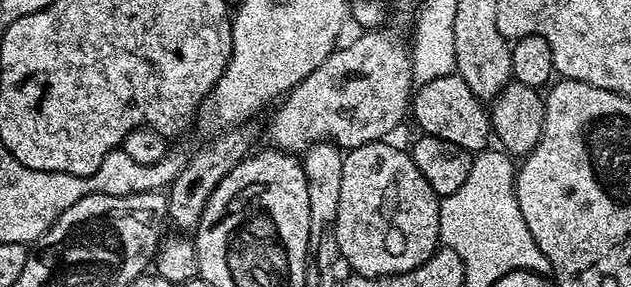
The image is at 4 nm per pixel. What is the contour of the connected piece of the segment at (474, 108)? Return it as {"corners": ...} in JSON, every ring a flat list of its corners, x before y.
{"corners":[[458,75,422,82,413,97,413,117,414,113,416,123,423,128,420,130,426,136,449,139,449,143,457,143,457,147,483,151,488,148,487,140,493,137,491,118,484,102,473,95,473,91]]}

